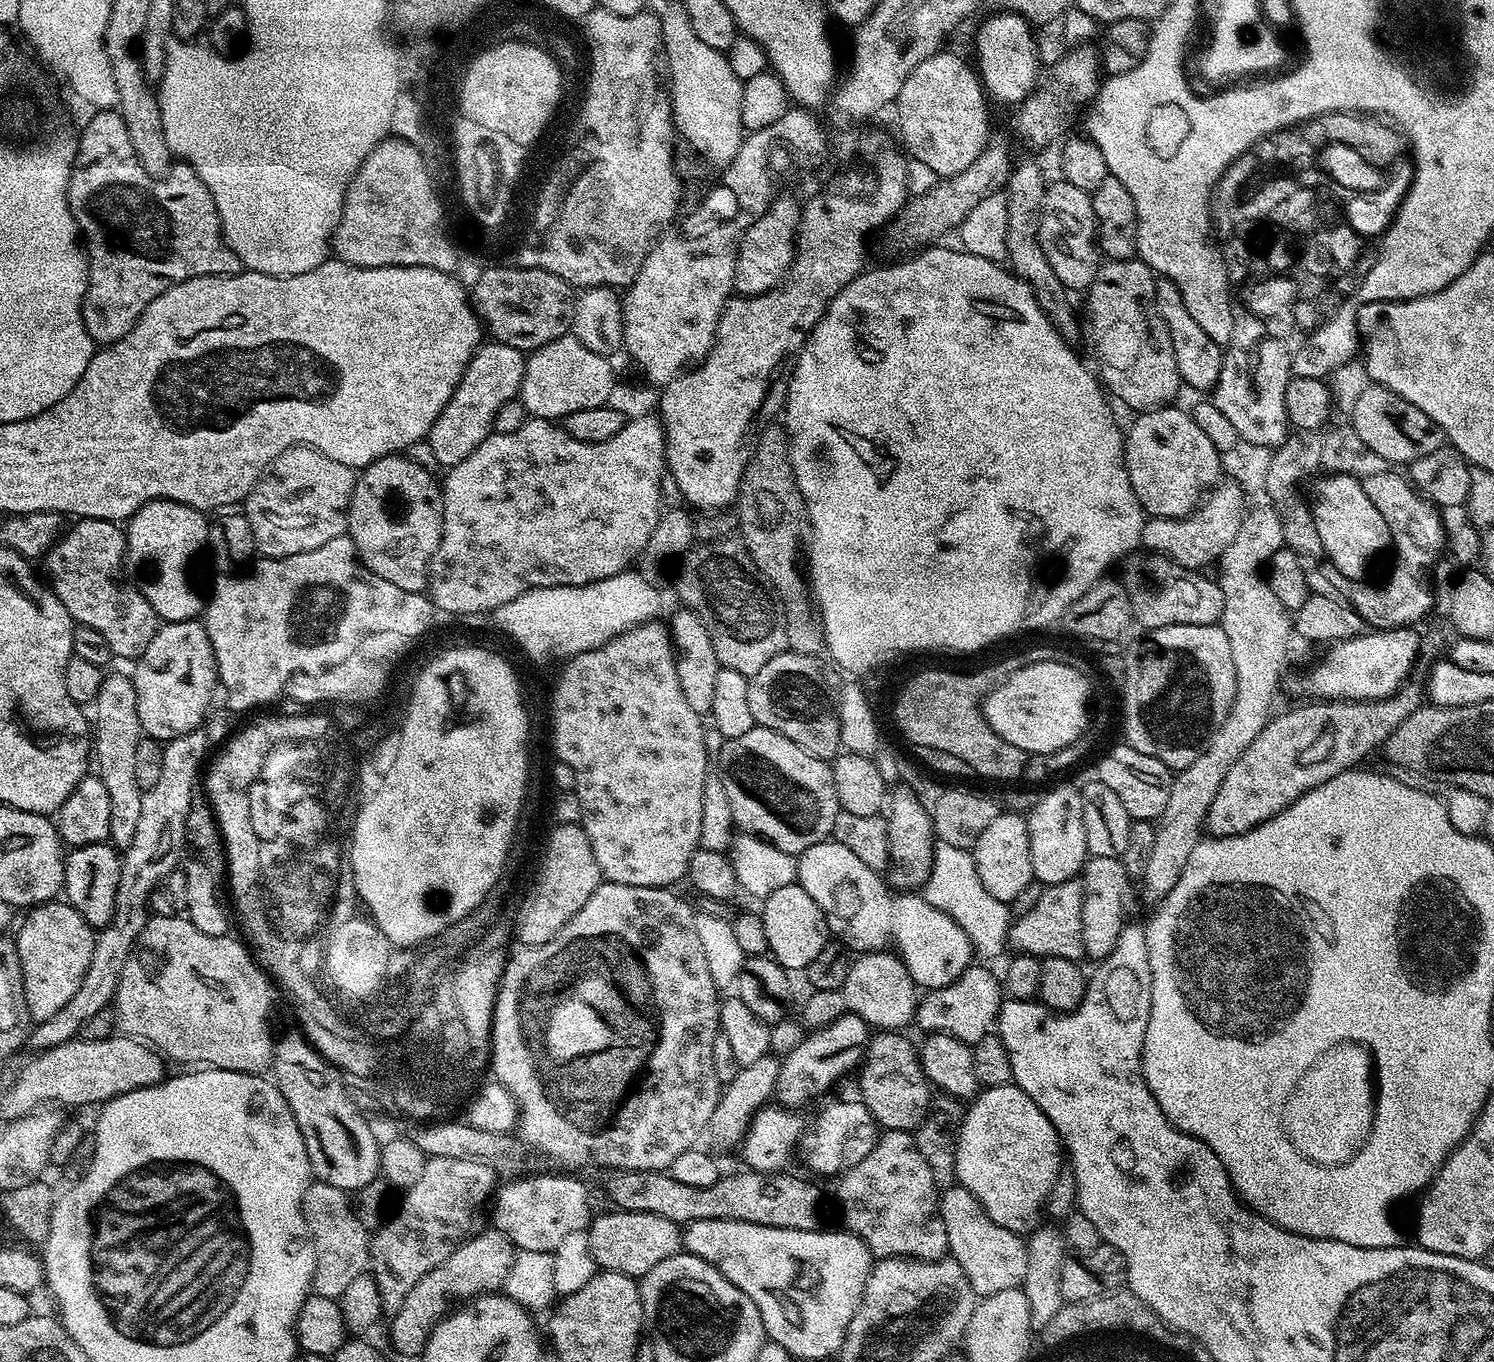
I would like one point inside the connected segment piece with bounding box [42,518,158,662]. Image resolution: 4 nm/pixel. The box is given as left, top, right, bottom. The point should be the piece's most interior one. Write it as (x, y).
(85, 563)

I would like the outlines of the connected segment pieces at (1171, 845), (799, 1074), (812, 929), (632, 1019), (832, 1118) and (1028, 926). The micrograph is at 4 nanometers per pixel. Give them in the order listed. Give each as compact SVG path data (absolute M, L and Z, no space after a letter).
M1265 506L1265 508L1256 508L1247 513L1242 522L1242 526L1238 530L1238 534L1234 534L1234 542L1230 542L1230 546L1226 546L1226 550L1221 554L1218 567L1219 567L1219 579L1218 583L1222 594L1224 595L1224 609L1220 615L1220 627L1224 629L1226 638L1230 638L1230 658L1234 658L1234 670L1236 671L1236 697L1232 703L1232 708L1228 712L1228 717L1222 722L1222 726L1218 731L1212 735L1212 740L1206 746L1206 750L1202 754L1198 754L1198 758L1194 758L1194 762L1190 762L1190 766L1179 769L1175 773L1172 789L1170 790L1170 802L1166 802L1166 810L1162 810L1159 820L1155 821L1156 833L1154 834L1154 850L1150 850L1150 862L1146 866L1142 877L1142 883L1144 883L1144 896L1151 902L1159 902L1163 900L1166 894L1170 894L1170 890L1174 890L1174 886L1178 882L1178 878L1182 874L1182 870L1186 870L1186 862L1190 862L1190 854L1194 850L1194 846L1200 843L1202 839L1202 823L1205 821L1208 807L1210 802L1214 802L1214 794L1218 794L1218 786L1222 786L1222 782L1226 778L1226 774L1230 770L1230 766L1234 766L1234 762L1241 754L1247 750L1250 746L1250 742L1254 742L1254 738L1258 738L1258 734L1265 726L1268 725L1270 717L1273 715L1274 709L1272 709L1272 699L1276 696L1276 687L1280 684L1280 675L1284 672L1284 663L1288 660L1288 643L1294 640L1294 620L1290 615L1289 609L1282 606L1282 602L1278 602L1278 597L1274 595L1274 590L1270 590L1268 585L1268 577L1266 575L1266 565L1271 560L1272 555L1276 553L1279 548L1285 547L1284 542L1284 521L1276 509L1271 506Z
M845 1014L837 1016L828 1024L809 1031L790 1054L780 1060L775 1089L775 1099L784 1106L800 1106L816 1094L830 1087L832 1082L855 1069L862 1060L862 1049L870 1039L870 1026L862 1018Z
M795 882L788 886L779 887L762 900L762 915L766 926L766 942L772 959L777 960L783 968L803 970L822 951L822 946L830 942L828 923L818 910L818 902L806 894L806 890Z
M602 882L602 883L601 883L601 884L599 884L599 885L598 885L598 887L597 887L597 888L596 888L596 889L595 889L595 890L594 890L594 894L590 894L590 898L589 898L589 899L588 899L588 901L587 901L587 902L586 902L586 906L582 906L582 910L578 910L578 914L574 914L574 918L570 918L570 922L566 922L566 926L562 926L562 930L558 930L558 934L554 934L554 938L550 938L550 942L542 942L542 943L541 943L541 944L539 944L539 945L538 945L538 946L520 946L520 947L517 947L517 949L518 949L518 950L517 950L517 952L516 952L516 953L514 953L514 951L513 951L513 952L512 952L512 953L511 953L511 955L509 955L509 956L508 956L508 957L507 957L507 964L506 964L506 965L505 965L505 967L504 967L504 972L503 972L503 975L502 975L502 976L501 976L501 978L500 978L500 985L499 985L499 992L498 992L498 993L497 993L497 995L496 995L496 1002L495 1002L495 1012L494 1012L494 1014L493 1014L493 1020L492 1020L492 1028L491 1028L491 1059L490 1059L490 1072L491 1072L491 1074L492 1074L492 1072L493 1072L493 1074L494 1074L494 1075L496 1075L496 1076L493 1076L493 1077L494 1077L494 1080L495 1080L495 1083L498 1083L498 1084L501 1084L501 1085L502 1085L502 1086L503 1086L503 1087L504 1087L504 1088L505 1088L505 1089L506 1089L506 1091L508 1091L508 1093L509 1093L509 1094L511 1094L511 1096L513 1096L513 1097L514 1097L514 1098L515 1098L515 1099L516 1099L516 1106L517 1106L517 1109L518 1109L518 1133L519 1133L519 1132L520 1132L520 1136L521 1136L521 1138L522 1138L522 1139L524 1139L524 1140L525 1140L525 1142L526 1142L526 1143L528 1143L528 1144L529 1144L529 1146L530 1146L530 1147L532 1147L532 1148L533 1148L533 1150L534 1150L534 1151L536 1151L536 1152L541 1152L541 1154L542 1154L542 1155L544 1155L544 1156L549 1156L549 1158L550 1158L550 1159L552 1159L552 1160L553 1160L553 1162L554 1162L554 1163L556 1163L556 1164L557 1164L557 1166L558 1166L558 1167L560 1167L560 1168L557 1168L557 1169L560 1169L560 1170L576 1170L576 1169L572 1169L572 1168L608 1168L608 1169L607 1169L607 1170L615 1170L615 1171L618 1171L618 1172L625 1172L625 1171L626 1171L626 1170L654 1170L654 1171L655 1171L655 1172L659 1172L659 1171L661 1171L661 1170L668 1170L668 1169L671 1169L671 1167L672 1167L672 1163L673 1163L673 1162L674 1162L674 1158L678 1158L678 1154L682 1154L682 1153L683 1153L683 1152L685 1152L685 1151L686 1151L686 1150L690 1150L690 1149L691 1149L691 1148L693 1148L693 1147L694 1147L694 1145L695 1145L695 1144L696 1144L696 1143L697 1143L697 1141L699 1141L699 1140L696 1140L696 1139L698 1139L698 1138L699 1138L699 1136L700 1136L700 1135L701 1135L701 1136L702 1136L702 1137L703 1137L703 1136L704 1136L704 1135L705 1135L705 1132L706 1132L706 1129L707 1129L707 1127L708 1127L708 1123L709 1123L709 1122L710 1122L710 1120L711 1120L711 1115L712 1115L712 1114L714 1114L714 1110L715 1110L715 1107L716 1107L716 1106L717 1106L717 1104L718 1104L718 1102L719 1102L719 1100L720 1100L720 1095L721 1095L721 1091L722 1091L722 1082L721 1082L721 1081L720 1081L720 1080L719 1080L719 1078L718 1078L718 1077L716 1077L716 1071L715 1071L715 1070L714 1070L714 1038L715 1038L715 1037L716 1037L716 1035L717 1035L717 1034L718 1034L718 1033L719 1033L719 1030L720 1030L720 1002L721 1002L721 997L720 997L720 996L719 996L719 995L717 995L717 996L716 996L716 992L718 992L718 986L717 986L717 985L716 985L716 983L715 983L715 982L714 982L714 978L713 978L713 977L712 977L712 975L711 975L711 974L710 974L710 966L706 966L706 953L705 953L705 952L704 952L704 951L702 951L702 941L700 941L700 939L699 939L699 938L698 938L698 926L697 926L697 925L696 925L696 918L697 918L697 913L696 913L696 912L695 912L695 911L694 911L694 908L693 908L693 912L692 912L692 908L691 908L691 906L690 906L690 905L688 905L688 904L687 904L687 902L686 902L686 901L684 901L684 900L683 900L683 898L682 898L682 897L680 897L680 896L675 896L675 894L674 894L674 893L672 893L672 891L673 891L673 889L672 889L672 888L671 888L671 887L666 887L666 888L647 888L647 887L646 887L646 886L626 886L626 885L625 885L625 884L614 884L614 883L611 883L611 882Z
M859 1100L834 1102L822 1109L816 1120L811 1121L797 1145L796 1152L803 1164L816 1174L834 1176L847 1171L873 1149L880 1137L880 1130L873 1116Z
M1079 879L1067 880L1061 884L1045 887L1038 906L1026 914L1015 917L1010 928L1010 936L1021 953L1030 956L1057 956L1067 960L1079 961L1084 956L1082 946L1082 902L1084 886Z

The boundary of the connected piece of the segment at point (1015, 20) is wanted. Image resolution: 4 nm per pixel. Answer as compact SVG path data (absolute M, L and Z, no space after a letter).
M997 11L992 14L989 20L980 24L980 33L976 36L974 64L989 101L997 100L1000 104L1012 104L1011 106L1023 104L1026 97L1036 91L1042 76L1033 25L1015 12Z

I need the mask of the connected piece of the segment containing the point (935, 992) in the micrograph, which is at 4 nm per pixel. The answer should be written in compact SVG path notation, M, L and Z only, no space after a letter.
M969 966L958 979L951 980L941 988L927 989L919 997L914 1024L915 1027L921 1028L921 1033L948 1032L954 1038L958 1038L971 1046L993 1031L996 1017L1000 1014L1002 984L997 973L995 976L988 969L991 967L976 967Z

